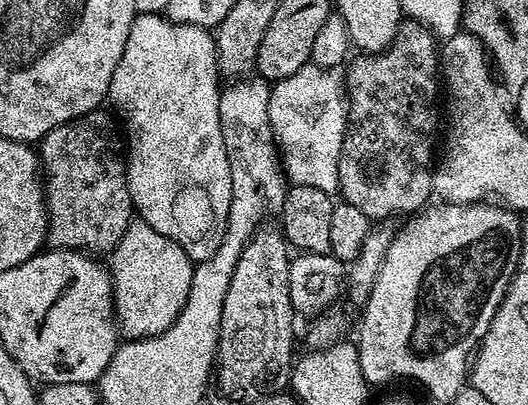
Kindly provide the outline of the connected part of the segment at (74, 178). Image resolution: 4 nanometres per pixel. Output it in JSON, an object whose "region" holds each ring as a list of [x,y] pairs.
{"region":[[[100,108],[61,124],[50,130],[38,143],[37,157],[41,163],[41,178],[45,183],[46,241],[56,250],[77,250],[91,256],[110,255],[133,220],[133,207],[127,187],[125,142],[120,127],[119,130],[115,127],[116,119],[111,119],[105,111]]]}

